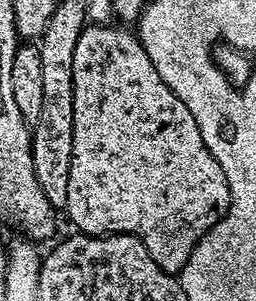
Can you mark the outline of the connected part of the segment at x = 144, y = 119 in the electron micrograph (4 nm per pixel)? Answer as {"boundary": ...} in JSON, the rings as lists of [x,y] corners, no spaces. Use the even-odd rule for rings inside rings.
{"boundary":[[[91,23],[83,28],[76,42],[76,54],[72,54],[72,166],[68,170],[68,202],[64,212],[70,215],[79,233],[109,236],[119,232],[140,238],[160,270],[178,274],[196,242],[228,210],[230,183],[224,170],[220,170],[220,162],[204,146],[192,110],[156,74],[156,66],[152,66],[152,58],[148,58],[137,35],[131,29],[129,32],[126,28],[110,27]]]}

